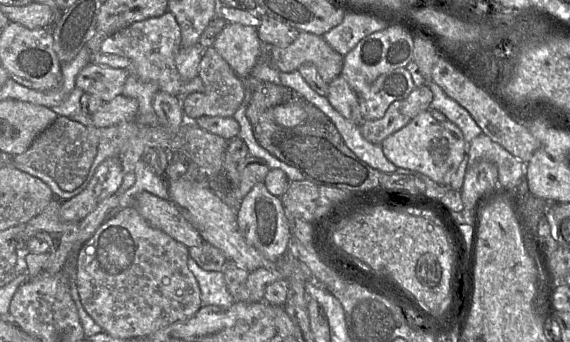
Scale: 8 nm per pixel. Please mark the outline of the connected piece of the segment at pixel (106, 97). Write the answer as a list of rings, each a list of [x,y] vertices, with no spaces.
[[[90,63],[79,72],[76,87],[100,97],[104,102],[110,102],[122,95],[125,81],[130,74],[125,69]]]

